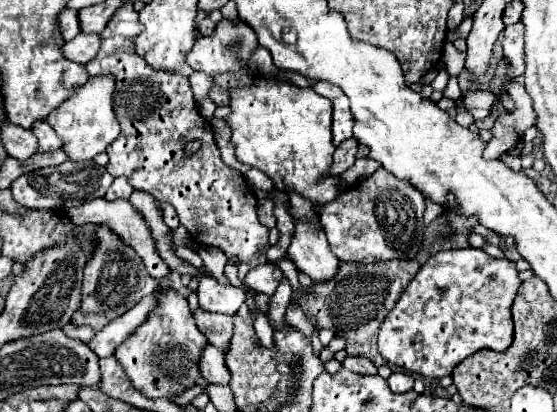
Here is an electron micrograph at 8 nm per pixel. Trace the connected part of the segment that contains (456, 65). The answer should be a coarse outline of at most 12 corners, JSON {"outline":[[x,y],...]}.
{"outline":[[450,42],[443,47],[442,60],[450,76],[464,68],[466,52],[456,50]]}

